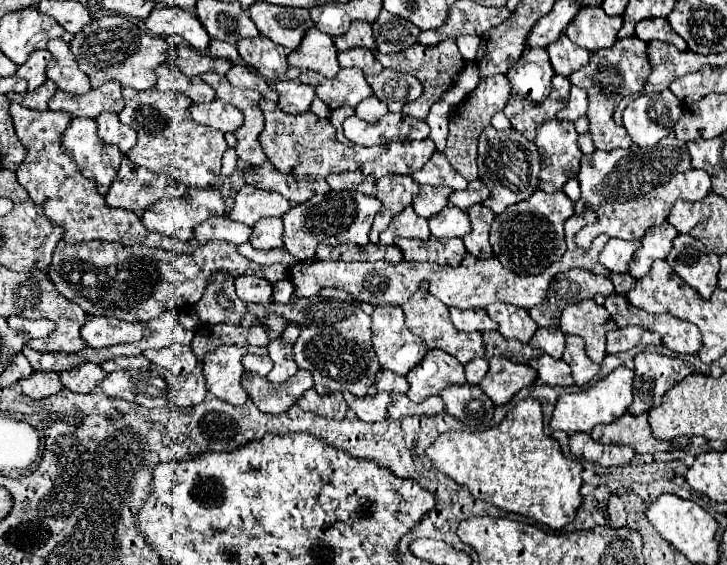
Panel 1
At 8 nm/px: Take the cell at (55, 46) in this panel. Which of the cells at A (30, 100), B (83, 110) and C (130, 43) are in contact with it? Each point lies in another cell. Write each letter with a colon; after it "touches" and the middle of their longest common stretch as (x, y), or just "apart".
A: touches (53, 81)
B: touches (74, 92)
C: touches (77, 63)

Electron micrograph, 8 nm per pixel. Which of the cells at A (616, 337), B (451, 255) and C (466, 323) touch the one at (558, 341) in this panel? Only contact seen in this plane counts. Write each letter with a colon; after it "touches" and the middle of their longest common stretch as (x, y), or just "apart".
A: apart
B: apart
C: apart

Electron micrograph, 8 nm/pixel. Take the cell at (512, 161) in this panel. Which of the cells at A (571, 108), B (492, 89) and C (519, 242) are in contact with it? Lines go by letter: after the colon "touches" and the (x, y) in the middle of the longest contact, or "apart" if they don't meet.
A: apart
B: touches (476, 150)
C: touches (517, 202)

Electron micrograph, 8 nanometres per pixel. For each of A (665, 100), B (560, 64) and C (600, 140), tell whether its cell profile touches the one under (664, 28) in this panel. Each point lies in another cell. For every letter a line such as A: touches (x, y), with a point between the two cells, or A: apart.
A: apart
B: apart
C: touches (639, 38)

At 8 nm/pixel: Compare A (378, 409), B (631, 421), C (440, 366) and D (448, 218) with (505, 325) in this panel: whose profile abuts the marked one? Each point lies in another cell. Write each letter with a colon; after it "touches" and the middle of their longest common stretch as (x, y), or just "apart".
A: apart
B: apart
C: apart
D: apart

